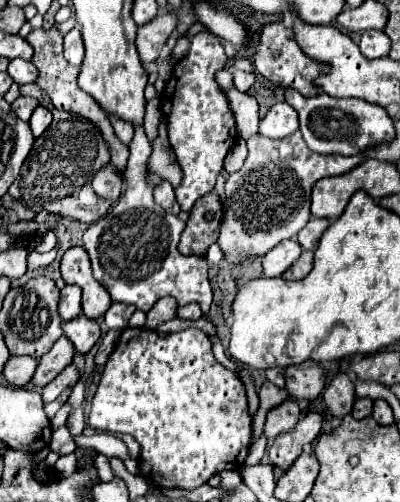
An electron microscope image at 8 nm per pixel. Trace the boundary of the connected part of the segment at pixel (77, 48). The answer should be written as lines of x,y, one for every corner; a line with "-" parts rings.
74,27
70,33
64,35
64,57
72,65
80,65
83,61
84,44
78,27

